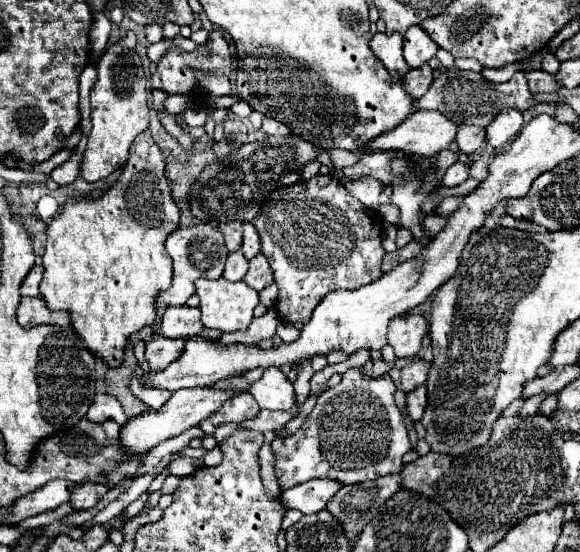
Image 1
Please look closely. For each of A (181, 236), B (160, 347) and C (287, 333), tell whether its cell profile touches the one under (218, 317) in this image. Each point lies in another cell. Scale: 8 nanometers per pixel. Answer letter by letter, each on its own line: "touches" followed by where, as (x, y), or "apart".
A: touches (204, 278)
B: apart
C: apart

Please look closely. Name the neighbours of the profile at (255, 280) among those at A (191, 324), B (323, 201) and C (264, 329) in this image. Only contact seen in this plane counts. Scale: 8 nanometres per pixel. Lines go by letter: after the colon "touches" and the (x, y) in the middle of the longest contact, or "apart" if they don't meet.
A: apart
B: touches (269, 265)
C: apart

